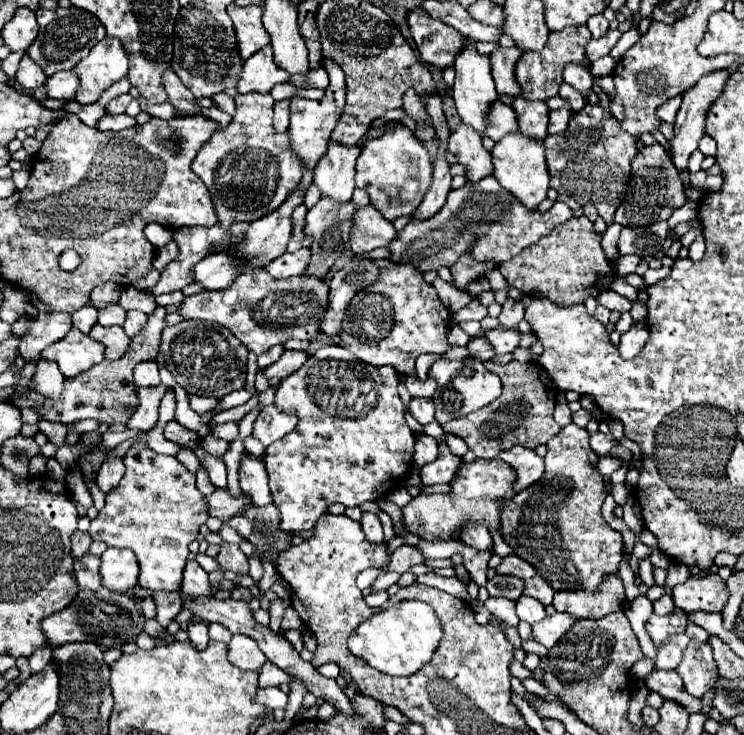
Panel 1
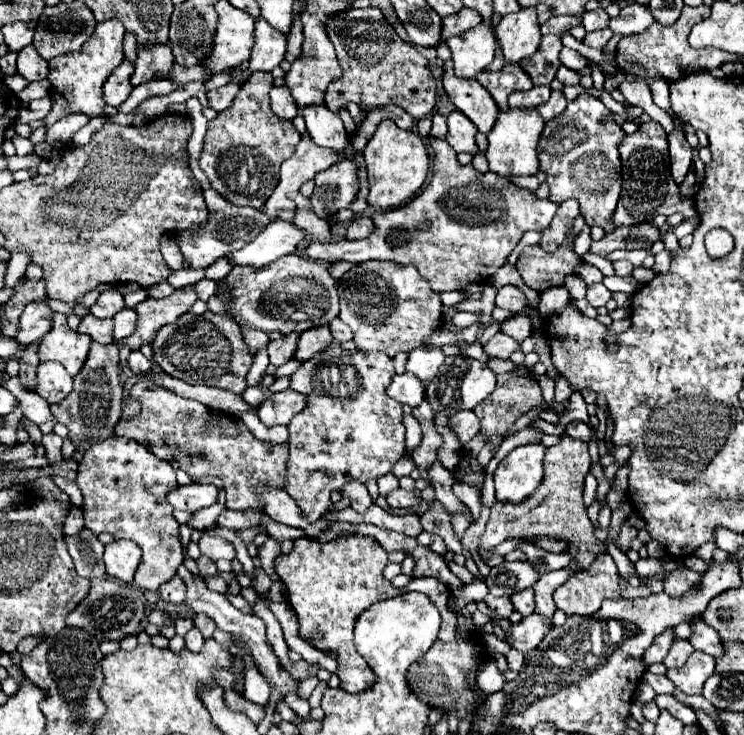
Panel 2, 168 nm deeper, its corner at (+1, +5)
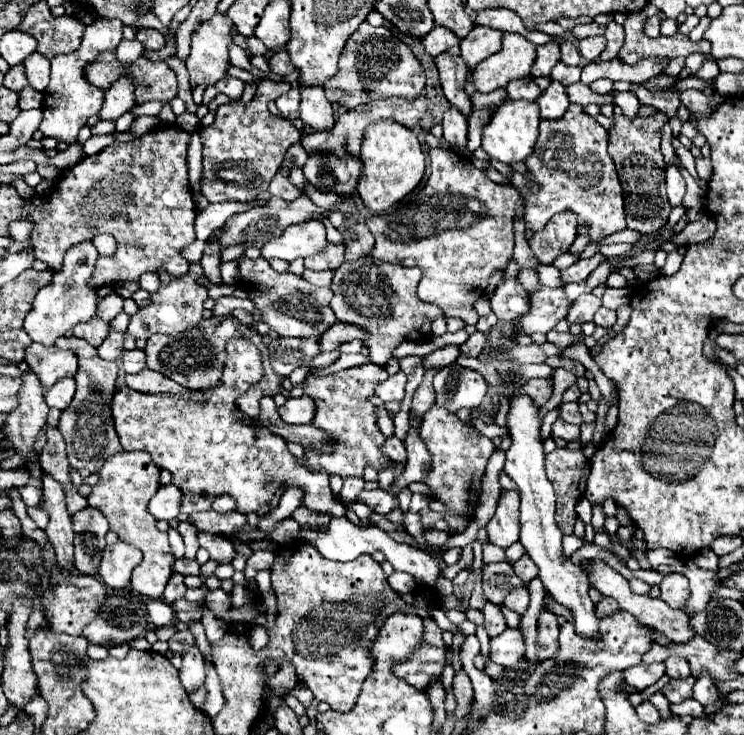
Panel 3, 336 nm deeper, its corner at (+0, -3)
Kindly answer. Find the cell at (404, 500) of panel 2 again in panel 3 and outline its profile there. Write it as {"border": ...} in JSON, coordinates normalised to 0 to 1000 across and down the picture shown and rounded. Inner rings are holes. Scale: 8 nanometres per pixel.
{"border":[[[489,664],[481,672],[481,683],[492,686],[495,691],[500,691],[508,699],[522,699],[527,694],[527,688],[530,688],[530,680],[532,680],[532,675],[516,669],[516,667],[492,667]]]}

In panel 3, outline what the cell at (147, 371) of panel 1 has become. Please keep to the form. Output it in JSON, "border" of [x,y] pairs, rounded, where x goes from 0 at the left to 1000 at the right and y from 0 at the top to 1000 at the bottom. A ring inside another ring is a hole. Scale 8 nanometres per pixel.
{"border":[[[180,473],[180,476],[169,476],[164,484],[164,501],[172,509],[185,509],[185,503],[196,501],[196,490],[194,490],[194,476]]]}

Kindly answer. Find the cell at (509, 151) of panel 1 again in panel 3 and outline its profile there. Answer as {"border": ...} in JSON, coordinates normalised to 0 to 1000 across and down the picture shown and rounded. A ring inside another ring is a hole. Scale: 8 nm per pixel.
{"border":[[[680,133],[672,144],[664,147],[659,166],[651,171],[648,201],[656,207],[659,215],[667,215],[677,223],[702,220],[718,201],[718,193],[723,188],[723,169],[726,169],[726,150],[720,139]]]}

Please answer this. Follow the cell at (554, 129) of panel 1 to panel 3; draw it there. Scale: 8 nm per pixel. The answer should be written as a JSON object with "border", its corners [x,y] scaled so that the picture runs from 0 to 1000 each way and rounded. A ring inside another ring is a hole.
{"border":[[[745,109],[726,128],[726,133],[720,139],[726,144],[726,158],[728,161],[739,161],[739,163],[747,163],[747,161],[758,158],[758,152],[766,144],[763,131],[761,131],[761,120],[753,112],[745,112]]]}

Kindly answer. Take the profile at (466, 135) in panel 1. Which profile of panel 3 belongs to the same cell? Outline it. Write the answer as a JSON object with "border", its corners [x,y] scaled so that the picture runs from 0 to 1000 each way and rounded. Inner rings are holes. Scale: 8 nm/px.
{"border":[[[602,147],[597,152],[597,163],[594,163],[594,174],[597,174],[597,188],[605,193],[605,199],[616,199],[621,201],[626,196],[626,158],[618,155],[610,147]]]}

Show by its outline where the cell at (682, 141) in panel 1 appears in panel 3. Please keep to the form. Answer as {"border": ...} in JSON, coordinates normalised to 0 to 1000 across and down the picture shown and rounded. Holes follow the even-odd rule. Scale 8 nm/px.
{"border":[[[898,226],[895,231],[895,261],[898,261],[898,275],[903,283],[917,280],[917,269],[922,264],[922,248],[909,226]]]}

